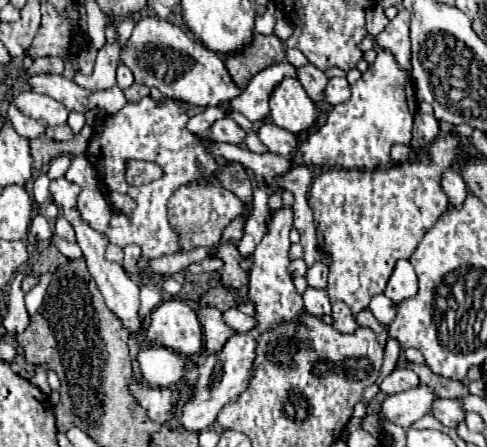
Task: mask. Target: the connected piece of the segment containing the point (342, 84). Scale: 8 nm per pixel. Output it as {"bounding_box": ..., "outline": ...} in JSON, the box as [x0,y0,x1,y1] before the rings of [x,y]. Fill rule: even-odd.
{"bounding_box":[324,78,350,104],"outline":[[[330,78],[324,94],[326,94],[326,102],[342,104],[350,98],[350,84],[346,78]]]}

